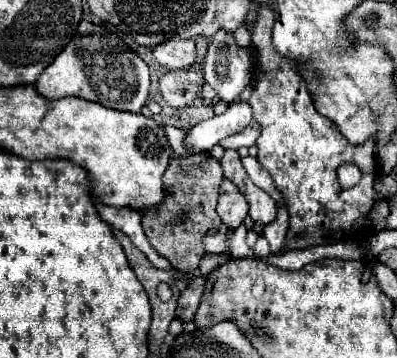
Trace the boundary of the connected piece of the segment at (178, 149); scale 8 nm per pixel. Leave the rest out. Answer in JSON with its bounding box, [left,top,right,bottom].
[165,127,196,157]

